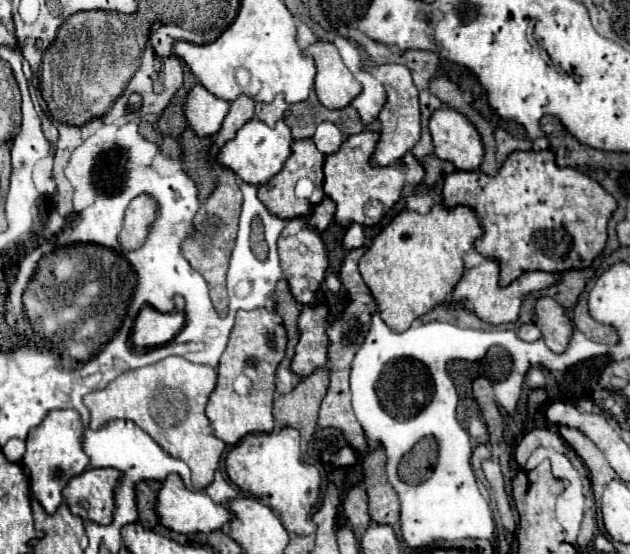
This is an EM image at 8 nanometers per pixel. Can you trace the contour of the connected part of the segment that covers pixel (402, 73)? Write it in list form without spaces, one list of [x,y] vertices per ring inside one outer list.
[[[399,63],[369,67],[369,73],[373,77],[377,77],[387,91],[387,101],[385,101],[381,113],[377,115],[381,129],[379,129],[379,143],[371,157],[371,165],[397,165],[401,161],[401,157],[413,149],[413,145],[419,141],[419,135],[421,135],[417,87],[413,85],[409,69]]]

